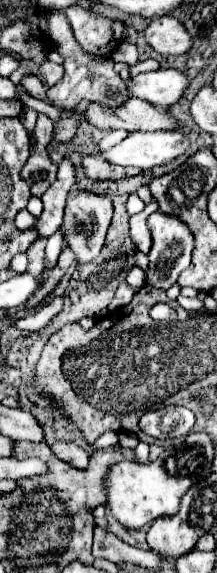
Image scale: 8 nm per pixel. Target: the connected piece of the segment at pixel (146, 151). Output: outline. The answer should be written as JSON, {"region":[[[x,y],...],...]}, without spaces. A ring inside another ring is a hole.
{"region":[[[180,130],[174,132],[132,132],[118,146],[108,152],[94,150],[94,156],[110,160],[120,166],[138,166],[150,170],[154,166],[170,164],[172,160],[186,154],[190,138]]]}

